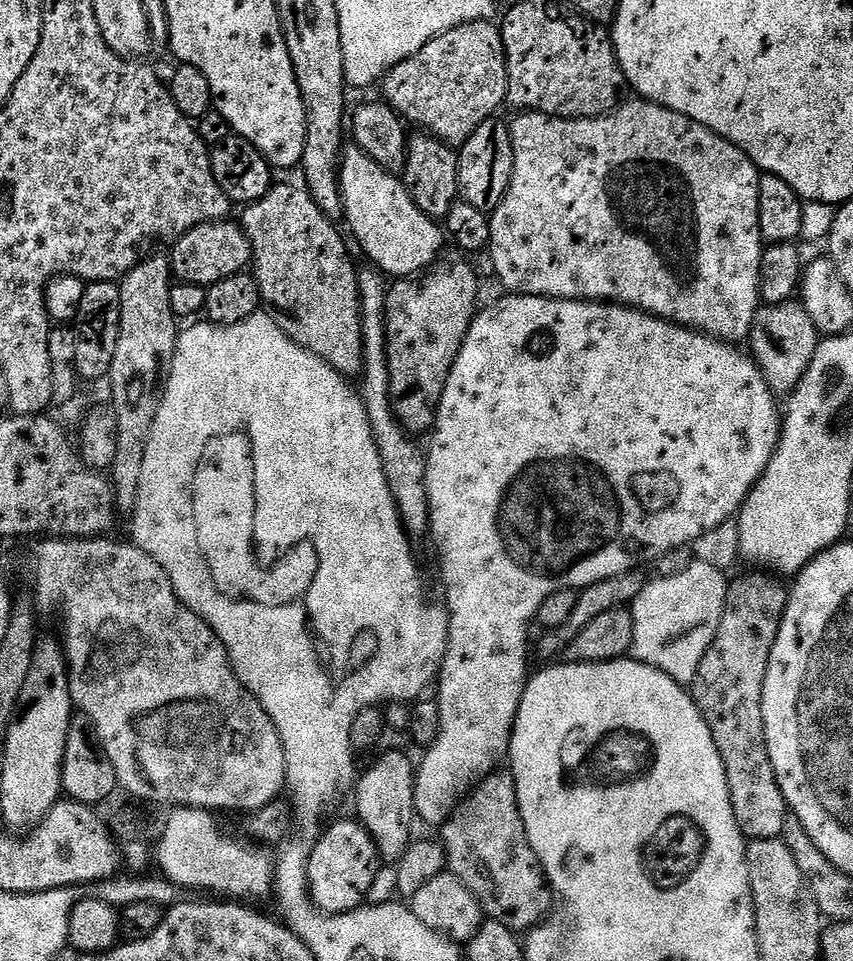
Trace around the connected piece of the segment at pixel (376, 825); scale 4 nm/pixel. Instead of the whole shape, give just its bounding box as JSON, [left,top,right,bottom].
[350,753,414,862]

